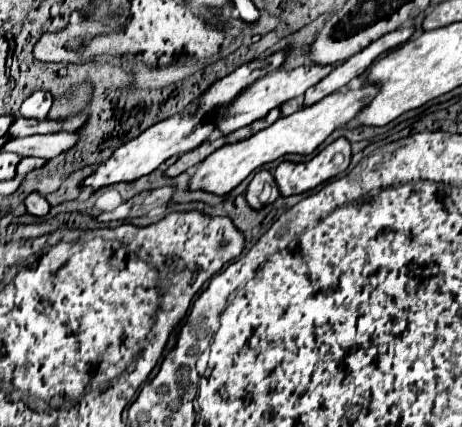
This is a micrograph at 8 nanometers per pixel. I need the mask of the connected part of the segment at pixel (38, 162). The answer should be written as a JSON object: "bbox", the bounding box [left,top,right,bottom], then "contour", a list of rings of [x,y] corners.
{"bbox":[17,157,47,177],"contour":[[[25,157],[25,159],[19,163],[19,167],[17,167],[17,175],[19,175],[19,177],[25,177],[29,171],[39,169],[39,167],[43,167],[45,163],[47,163],[47,159],[39,159],[39,157]]]}

